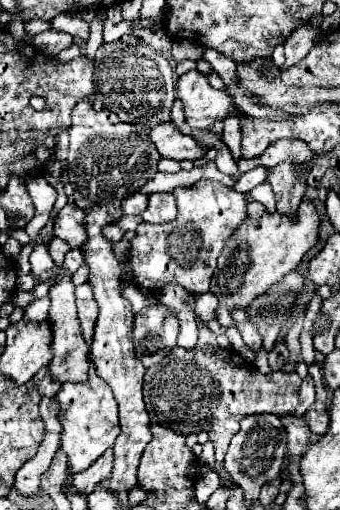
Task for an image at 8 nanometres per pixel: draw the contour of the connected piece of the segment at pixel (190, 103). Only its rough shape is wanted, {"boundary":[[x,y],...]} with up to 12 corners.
{"boundary":[[200,71],[176,89],[192,129],[208,129],[238,109]]}

